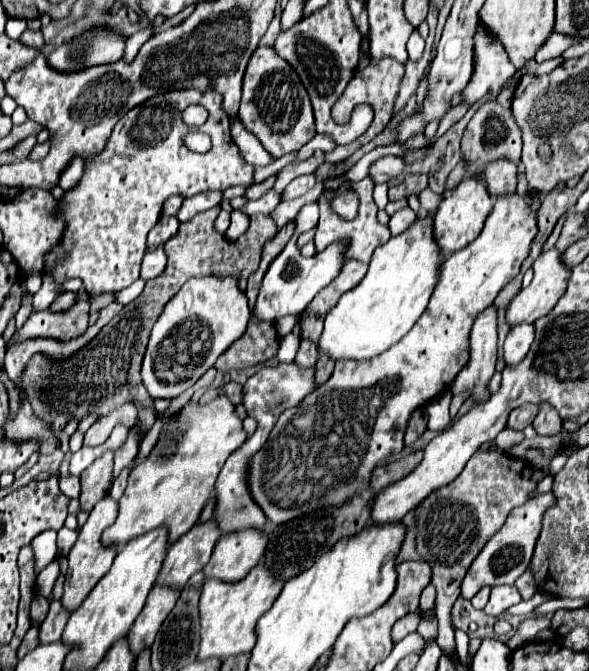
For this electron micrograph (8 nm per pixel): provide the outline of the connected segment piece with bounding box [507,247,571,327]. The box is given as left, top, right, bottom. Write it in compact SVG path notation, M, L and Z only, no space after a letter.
M555 247L549 249L549 251L545 251L545 253L541 253L541 255L537 257L537 261L533 263L533 271L535 271L535 277L533 277L531 285L525 287L525 289L521 289L519 295L509 303L507 321L509 321L511 327L513 327L515 323L521 323L521 321L525 321L525 323L535 323L539 317L547 315L547 313L557 305L557 301L561 299L561 295L563 295L565 289L567 289L567 279L569 279L569 275L571 275L571 269L563 263L563 253L557 251Z

